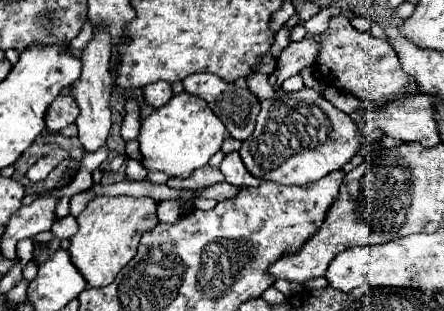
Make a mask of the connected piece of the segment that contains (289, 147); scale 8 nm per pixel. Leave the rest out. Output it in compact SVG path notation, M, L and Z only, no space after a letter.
M314 89L276 95L274 103L262 103L254 133L242 143L240 155L246 169L262 179L282 185L304 185L342 169L362 147L362 129L350 115L336 109Z

